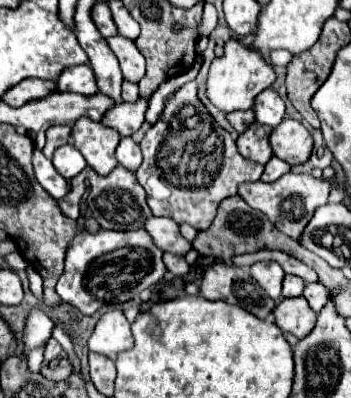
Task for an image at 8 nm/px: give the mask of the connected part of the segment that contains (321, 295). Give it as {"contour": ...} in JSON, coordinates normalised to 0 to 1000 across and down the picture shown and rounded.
{"contour":[[[906,706],[872,716],[860,741],[872,746],[872,756],[883,761],[883,771],[889,771],[900,786],[912,786],[912,776],[917,776],[917,771],[929,766],[929,756],[934,756],[934,726],[929,726],[917,711],[906,711]]]}

